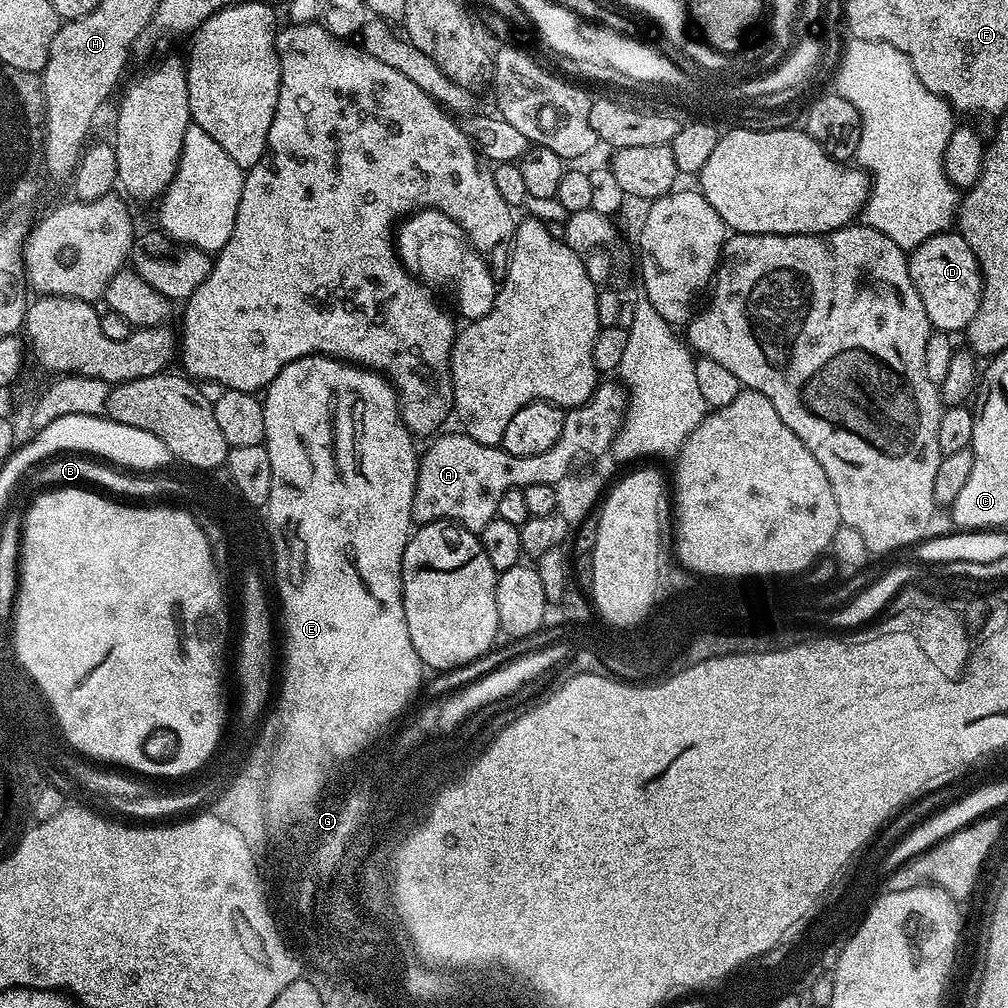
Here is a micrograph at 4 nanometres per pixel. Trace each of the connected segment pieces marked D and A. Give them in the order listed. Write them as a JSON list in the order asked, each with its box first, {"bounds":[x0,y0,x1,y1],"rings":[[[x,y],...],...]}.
[{"bounds":[907,230,984,334],"rings":[[[949,230],[934,234],[917,248],[911,249],[907,258],[914,290],[918,290],[922,306],[926,306],[926,314],[933,329],[949,334],[963,333],[978,312],[984,289],[984,279],[980,273],[978,258],[974,258],[974,250],[970,250],[959,231]]]},{"bounds":[412,379,628,534],"rings":[[[615,379],[605,380],[608,380],[605,384],[604,381],[597,383],[588,403],[565,411],[558,442],[554,442],[550,450],[542,450],[542,454],[515,456],[503,446],[486,446],[482,442],[474,442],[474,438],[470,438],[462,430],[445,431],[437,435],[429,443],[433,444],[425,452],[423,449],[419,457],[420,465],[412,503],[413,521],[421,525],[435,520],[451,520],[452,523],[463,524],[471,532],[478,534],[491,520],[497,519],[498,502],[502,494],[506,494],[506,490],[543,484],[555,486],[577,467],[576,460],[584,464],[599,456],[607,457],[624,421],[628,394],[624,385]]]}]

